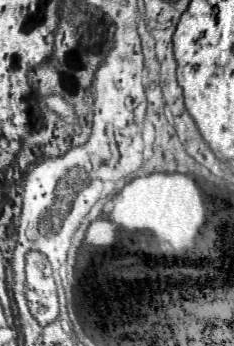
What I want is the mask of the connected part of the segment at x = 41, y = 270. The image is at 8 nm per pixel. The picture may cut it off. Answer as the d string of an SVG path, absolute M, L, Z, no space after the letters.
M29 251L25 255L25 273L27 273L25 297L29 303L29 311L39 321L39 325L47 325L59 315L51 263L43 253Z

